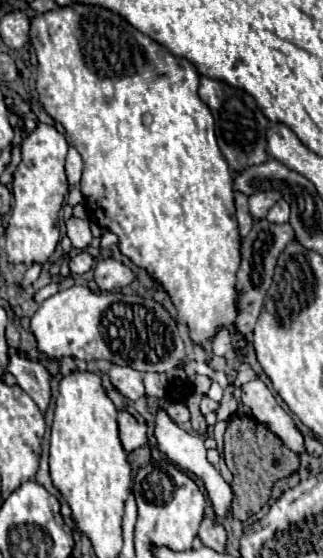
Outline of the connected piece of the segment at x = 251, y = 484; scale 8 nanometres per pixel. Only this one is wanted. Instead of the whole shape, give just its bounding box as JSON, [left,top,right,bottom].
[224,415,300,519]

